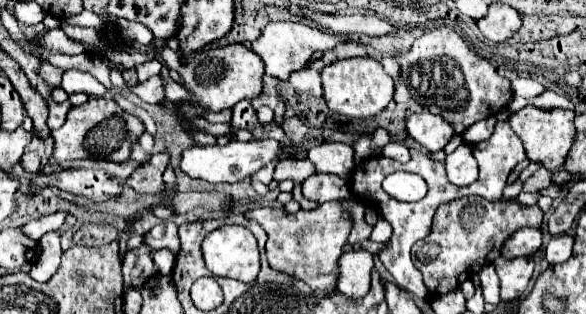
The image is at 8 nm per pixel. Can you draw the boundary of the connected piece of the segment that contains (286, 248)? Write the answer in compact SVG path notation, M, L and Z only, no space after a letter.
M329 201L313 211L299 209L295 215L287 213L283 207L257 207L245 215L257 221L267 233L265 249L269 267L305 281L313 291L325 291L327 295L337 293L339 257L343 255L343 247L353 227L349 211L343 209L343 201Z

